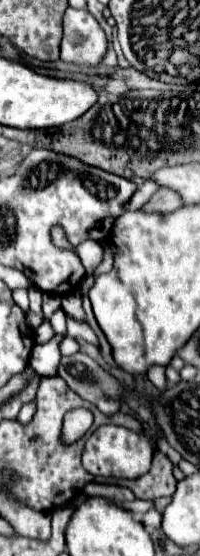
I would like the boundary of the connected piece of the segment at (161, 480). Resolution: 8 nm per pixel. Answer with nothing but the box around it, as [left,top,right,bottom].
[117,453,177,501]

